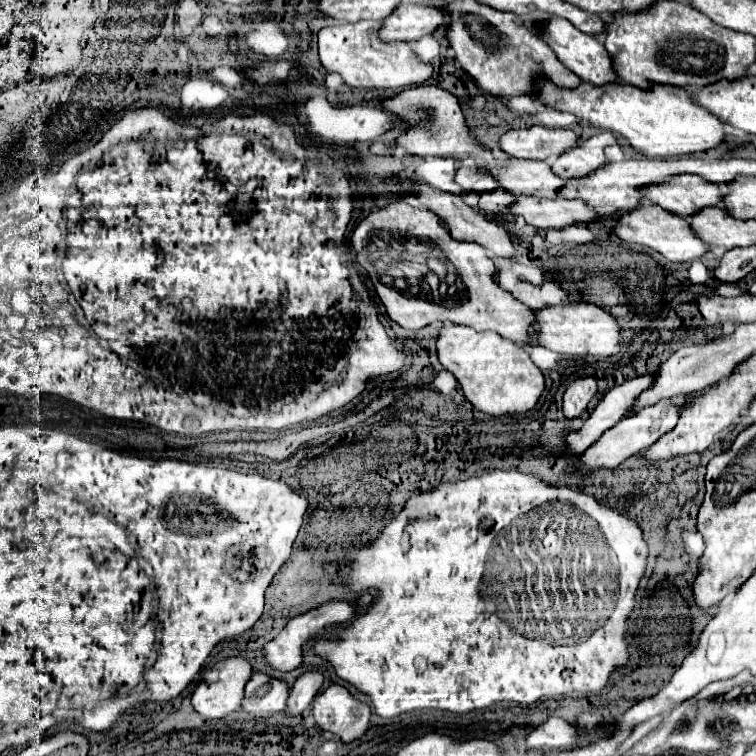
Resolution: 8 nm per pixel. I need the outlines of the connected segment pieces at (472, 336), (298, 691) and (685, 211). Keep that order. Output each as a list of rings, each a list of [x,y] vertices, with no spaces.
[[[443,325],[437,337],[437,357],[441,365],[455,375],[467,401],[489,415],[529,411],[545,389],[539,367],[513,341],[495,331],[475,331],[465,325]]]
[[[307,671],[303,673],[295,685],[291,687],[291,695],[287,699],[287,709],[291,715],[299,715],[301,711],[309,709],[313,697],[323,685],[323,671]]]
[[[683,173],[671,177],[671,181],[665,181],[663,185],[647,185],[647,189],[643,189],[643,199],[657,203],[675,215],[689,217],[707,205],[719,205],[721,191],[719,185],[703,181],[703,177]]]

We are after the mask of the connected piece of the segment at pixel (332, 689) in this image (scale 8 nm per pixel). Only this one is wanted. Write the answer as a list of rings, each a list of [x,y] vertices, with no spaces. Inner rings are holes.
[[[333,683],[313,701],[313,715],[323,731],[331,731],[341,741],[359,739],[371,723],[371,707],[357,701],[347,687]]]

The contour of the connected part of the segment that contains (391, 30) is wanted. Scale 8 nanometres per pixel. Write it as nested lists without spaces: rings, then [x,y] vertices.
[[[399,5],[391,17],[383,19],[379,37],[383,41],[413,41],[435,31],[435,27],[445,25],[447,17],[441,9],[429,5]]]

